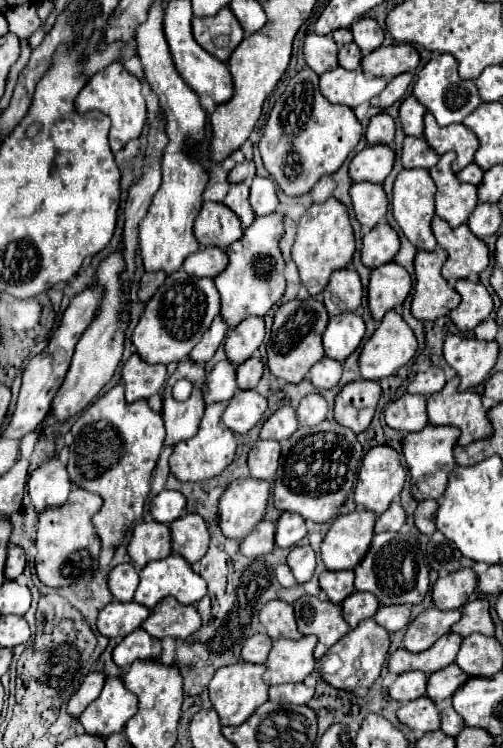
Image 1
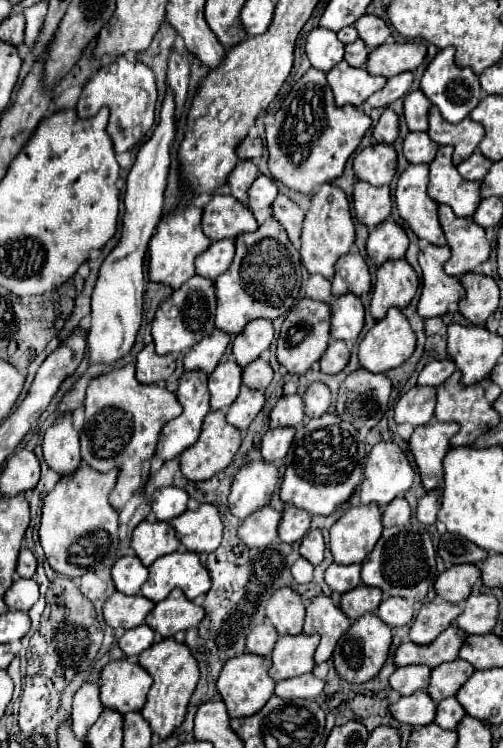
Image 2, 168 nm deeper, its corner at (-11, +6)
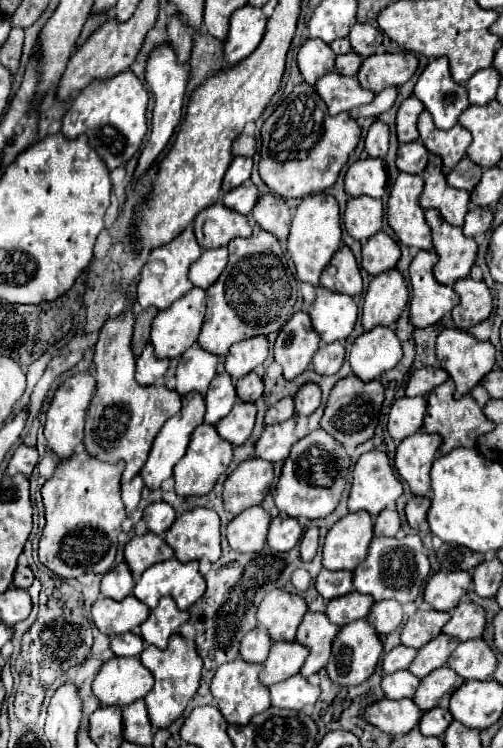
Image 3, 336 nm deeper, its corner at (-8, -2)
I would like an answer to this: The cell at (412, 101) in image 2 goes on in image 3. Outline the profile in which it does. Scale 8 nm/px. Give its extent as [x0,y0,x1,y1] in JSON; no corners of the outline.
[396,96,424,142]

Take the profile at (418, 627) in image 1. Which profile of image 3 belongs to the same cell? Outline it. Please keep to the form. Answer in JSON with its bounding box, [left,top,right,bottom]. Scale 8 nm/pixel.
[400,610,448,648]

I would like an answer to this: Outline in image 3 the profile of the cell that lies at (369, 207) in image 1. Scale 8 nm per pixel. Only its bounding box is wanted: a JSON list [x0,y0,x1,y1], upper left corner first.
[344,196,384,244]

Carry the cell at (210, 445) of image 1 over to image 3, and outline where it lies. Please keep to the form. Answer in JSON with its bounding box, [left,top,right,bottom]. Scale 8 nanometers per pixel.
[174,424,232,496]

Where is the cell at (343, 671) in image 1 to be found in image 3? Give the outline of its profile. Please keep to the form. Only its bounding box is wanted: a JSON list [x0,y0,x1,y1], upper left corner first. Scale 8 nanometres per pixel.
[326,618,382,686]

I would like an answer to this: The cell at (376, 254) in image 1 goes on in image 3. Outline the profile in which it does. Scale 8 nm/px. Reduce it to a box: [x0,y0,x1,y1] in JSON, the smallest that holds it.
[362,232,400,276]

